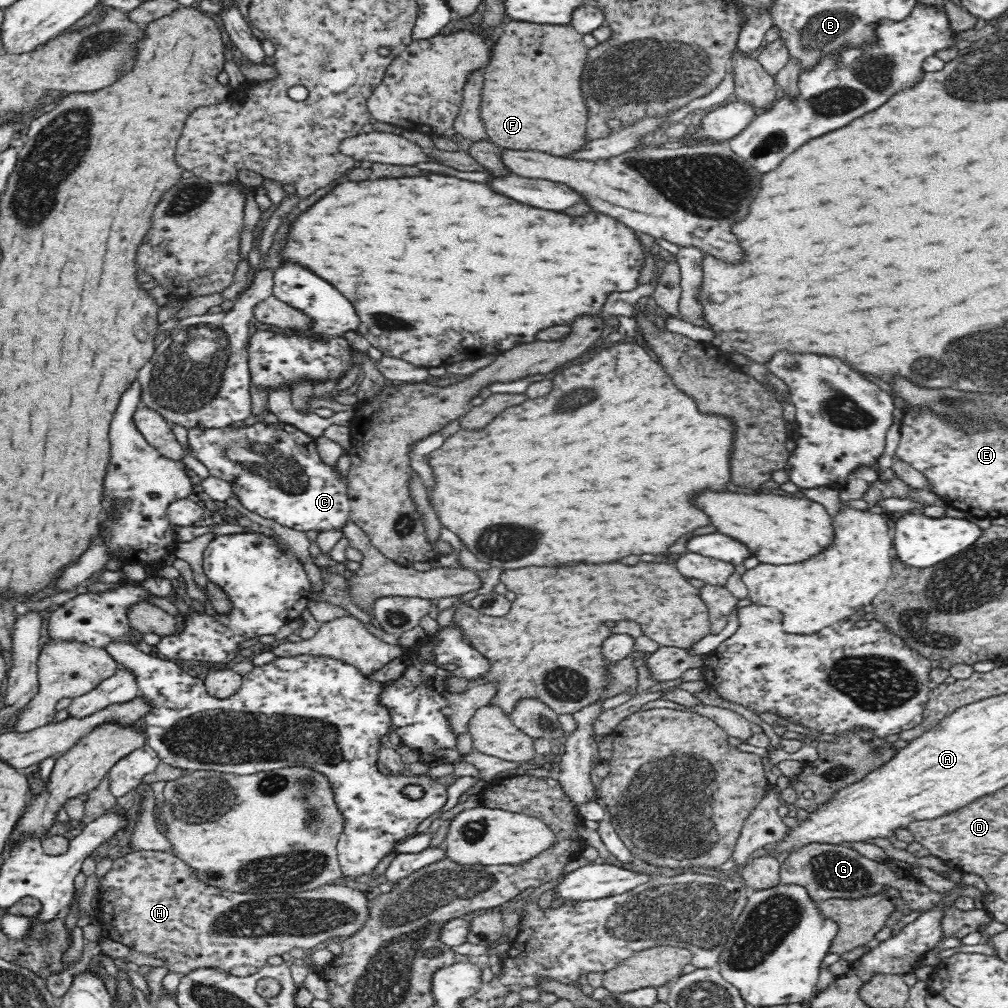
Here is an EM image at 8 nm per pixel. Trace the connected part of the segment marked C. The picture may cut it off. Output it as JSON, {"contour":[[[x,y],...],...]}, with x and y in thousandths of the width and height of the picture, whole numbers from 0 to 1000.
{"contour":[[[277,418],[274,421],[256,419],[249,423],[233,422],[204,428],[188,426],[187,437],[189,451],[204,462],[210,472],[228,478],[231,490],[246,506],[260,514],[302,529],[313,527],[316,530],[340,528],[341,522],[347,518],[348,502],[343,472],[337,469],[333,461],[322,459],[313,447],[312,435],[291,422]]]}

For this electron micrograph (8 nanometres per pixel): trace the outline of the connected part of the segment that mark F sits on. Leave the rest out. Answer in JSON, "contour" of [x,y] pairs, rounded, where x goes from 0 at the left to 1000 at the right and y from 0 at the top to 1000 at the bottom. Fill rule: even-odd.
{"contour":[[[507,18],[501,23],[502,26],[492,35],[493,40],[488,44],[487,56],[480,71],[476,111],[484,135],[494,145],[506,149],[534,150],[559,156],[575,149],[579,145],[583,121],[583,107],[575,95],[575,79],[584,52],[578,44],[578,35],[566,24],[534,24]]]}

